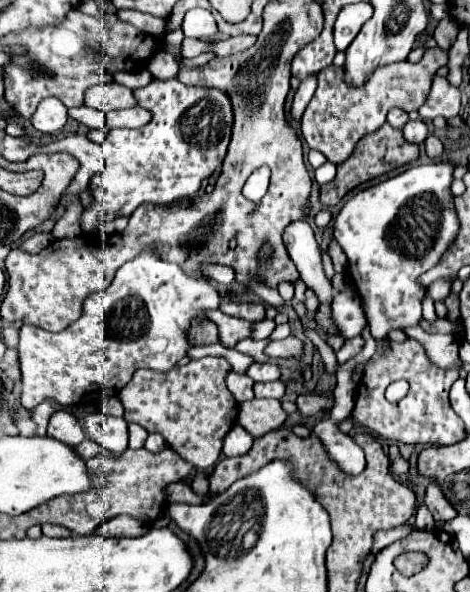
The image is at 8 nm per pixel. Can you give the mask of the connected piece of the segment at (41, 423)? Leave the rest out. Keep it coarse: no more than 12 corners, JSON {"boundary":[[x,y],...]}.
{"boundary":[[43,400],[31,410],[41,436],[47,430],[51,414],[59,412],[61,404]]}

